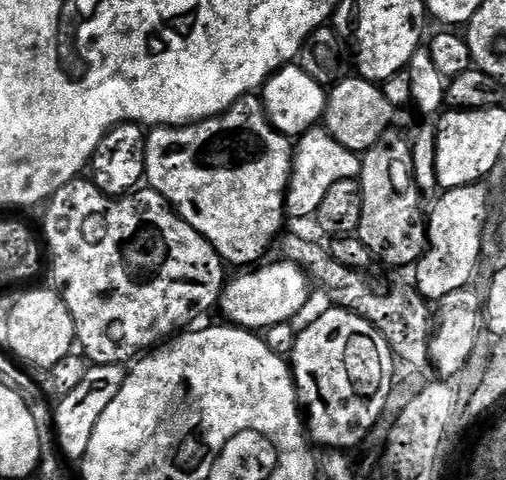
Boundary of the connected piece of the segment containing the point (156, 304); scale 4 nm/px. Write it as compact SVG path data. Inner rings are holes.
M82 182L70 183L61 193L49 200L48 206L45 208L45 210L47 209L46 220L42 223L43 232L41 231L41 234L44 236L45 246L48 248L48 271L50 267L51 273L54 274L55 284L53 283L53 286L62 296L64 305L68 305L68 313L72 313L76 343L81 354L94 365L116 365L117 363L126 365L137 360L143 353L157 348L159 344L169 340L175 333L189 328L193 324L190 322L200 318L205 311L210 311L213 307L215 310L219 306L222 289L228 279L228 274L226 275L228 267L218 256L212 244L200 233L196 233L196 229L192 229L192 225L188 225L188 221L180 218L178 212L156 189L139 190L133 197L115 197L113 194L103 191L97 182Z

